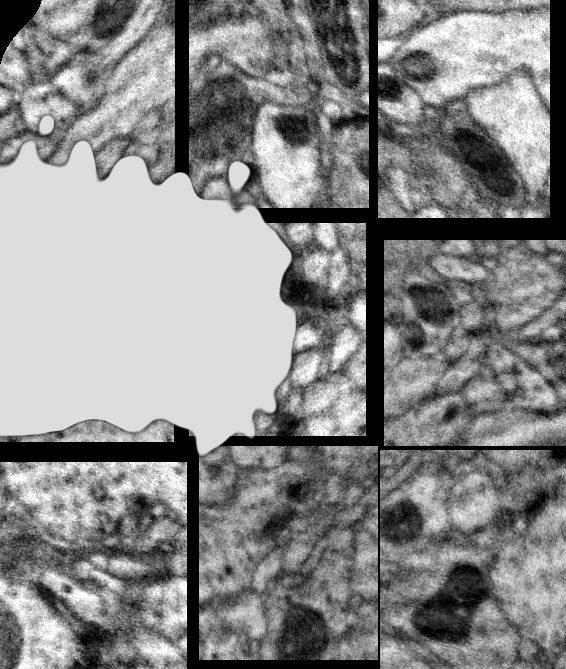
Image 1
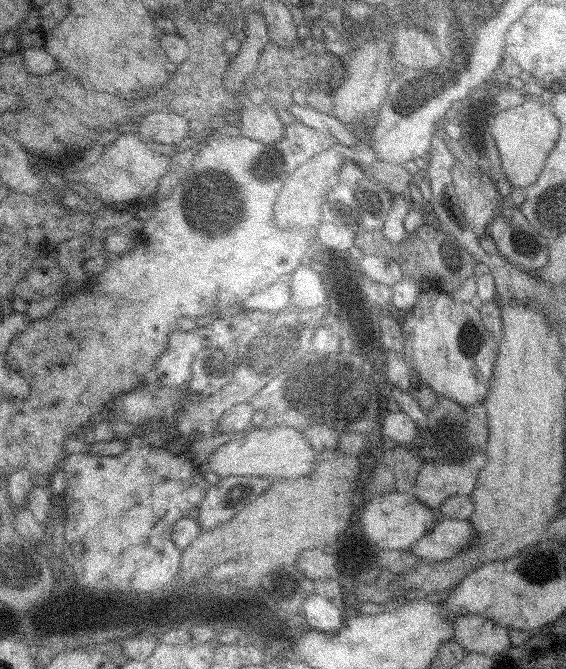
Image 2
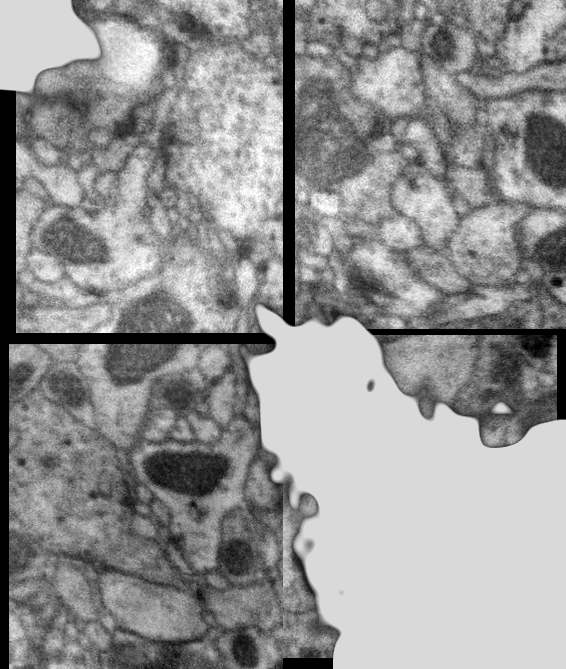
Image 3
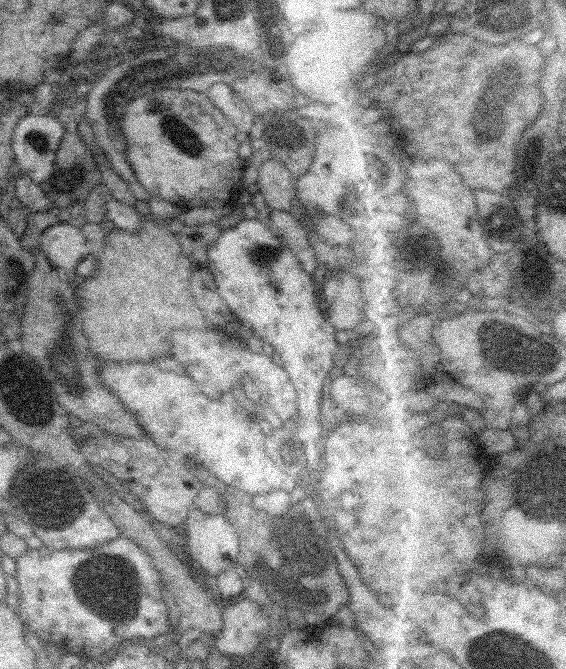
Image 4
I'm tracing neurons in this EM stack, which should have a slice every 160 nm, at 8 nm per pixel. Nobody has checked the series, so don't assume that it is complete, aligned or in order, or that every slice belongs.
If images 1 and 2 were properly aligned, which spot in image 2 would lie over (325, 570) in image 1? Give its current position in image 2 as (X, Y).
(47, 236)

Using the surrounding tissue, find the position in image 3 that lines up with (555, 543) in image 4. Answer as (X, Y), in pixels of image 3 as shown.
(110, 38)

